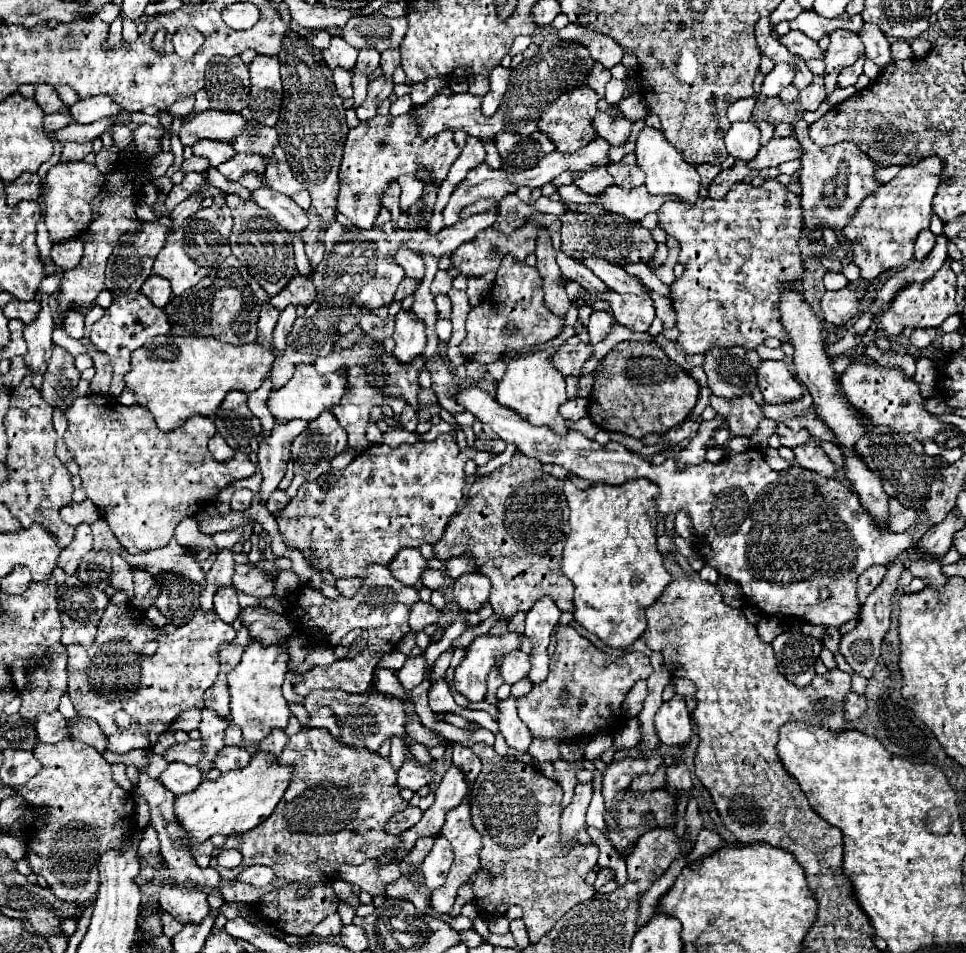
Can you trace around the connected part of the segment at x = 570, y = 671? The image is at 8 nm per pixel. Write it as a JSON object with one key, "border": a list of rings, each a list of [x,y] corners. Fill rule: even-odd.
{"border":[[[560,625],[556,627],[556,651],[550,657],[550,675],[542,683],[534,683],[532,691],[524,697],[516,699],[518,715],[528,725],[534,737],[540,739],[586,739],[592,735],[610,735],[612,727],[622,723],[624,711],[622,703],[632,685],[640,679],[648,679],[652,673],[650,659],[632,651],[622,657],[614,657],[606,663],[606,653],[594,647],[588,639],[584,639],[574,627]],[[568,689],[570,699],[566,705],[558,701],[560,691]]]}

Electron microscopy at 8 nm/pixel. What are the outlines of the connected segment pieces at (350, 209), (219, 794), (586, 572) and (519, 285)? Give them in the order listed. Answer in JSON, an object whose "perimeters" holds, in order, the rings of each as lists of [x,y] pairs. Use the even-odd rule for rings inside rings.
{"perimeters":[[[[412,113],[406,115],[376,115],[374,119],[360,121],[352,127],[346,137],[344,155],[340,163],[340,191],[338,191],[338,211],[344,213],[354,227],[370,229],[374,217],[382,209],[382,195],[398,175],[418,177],[420,169],[426,169],[432,177],[432,185],[440,187],[446,179],[450,165],[456,161],[456,145],[452,131],[442,131],[430,139],[422,139],[418,131],[418,121]]],[[[256,753],[244,769],[224,773],[216,781],[202,781],[196,791],[176,797],[174,815],[186,833],[178,845],[194,847],[214,835],[228,837],[232,833],[246,833],[248,829],[254,829],[276,809],[290,783],[290,771],[292,767],[278,765],[272,755]]],[[[564,479],[564,495],[570,507],[570,535],[562,553],[562,573],[576,587],[574,619],[610,647],[626,649],[646,629],[644,609],[650,607],[666,583],[672,581],[672,575],[664,569],[664,559],[656,549],[658,485],[650,479],[632,479],[622,485],[592,483],[588,489],[578,489],[570,479]]],[[[508,255],[504,257],[502,267],[496,273],[490,297],[482,299],[482,303],[468,313],[466,339],[460,343],[460,351],[468,361],[478,361],[488,365],[500,359],[500,355],[508,349],[520,351],[534,343],[546,343],[558,337],[562,327],[564,327],[564,319],[558,319],[544,305],[542,277],[538,275],[536,267],[518,263]]]]}

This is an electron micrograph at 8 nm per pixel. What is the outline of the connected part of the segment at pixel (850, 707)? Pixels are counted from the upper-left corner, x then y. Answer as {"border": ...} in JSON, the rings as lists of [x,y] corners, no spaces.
{"border":[[[848,693],[844,709],[846,709],[846,719],[848,721],[854,721],[854,719],[862,717],[864,711],[866,711],[866,697],[858,695],[858,693]]]}

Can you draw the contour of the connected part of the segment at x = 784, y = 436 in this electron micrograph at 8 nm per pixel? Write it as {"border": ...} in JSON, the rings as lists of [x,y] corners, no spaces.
{"border":[[[778,423],[778,431],[776,431],[778,435],[780,435],[780,441],[782,441],[782,445],[786,445],[786,447],[798,447],[798,445],[802,445],[802,443],[806,443],[806,441],[810,441],[810,433],[808,431],[798,431],[798,433],[794,433],[790,427],[786,427],[784,423]]]}

